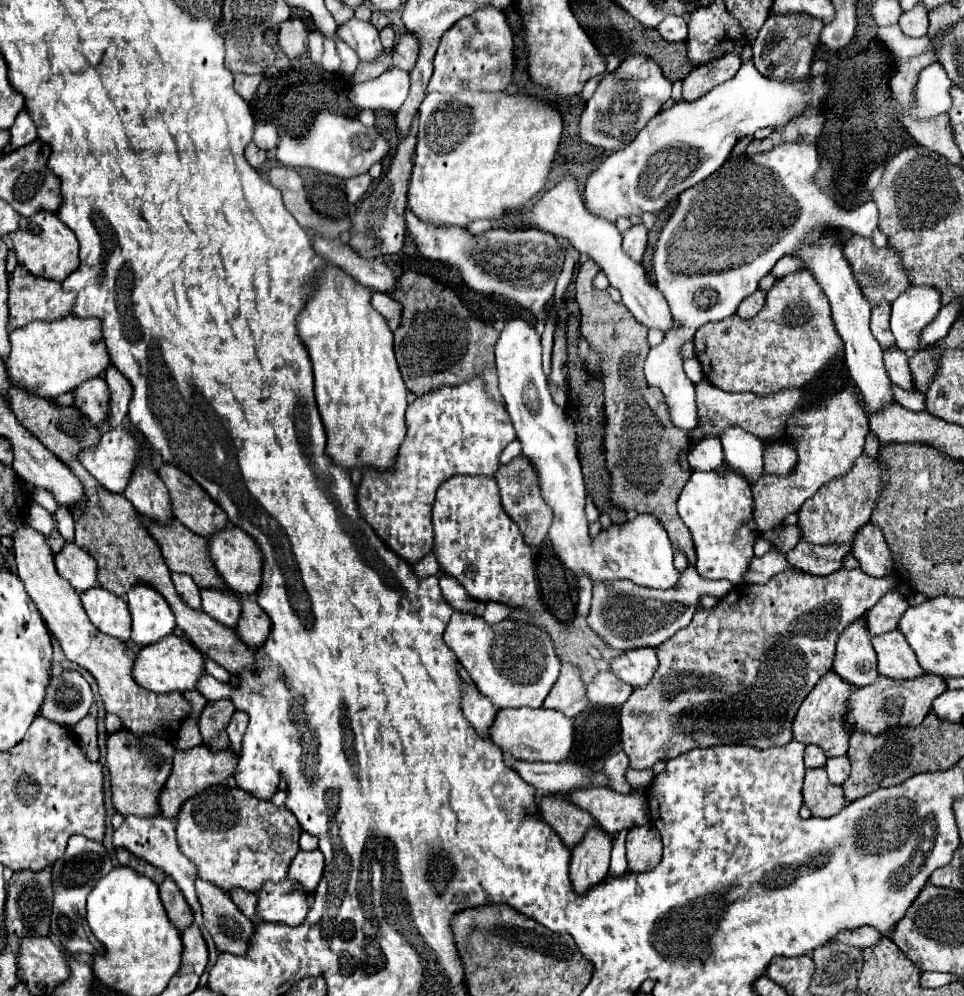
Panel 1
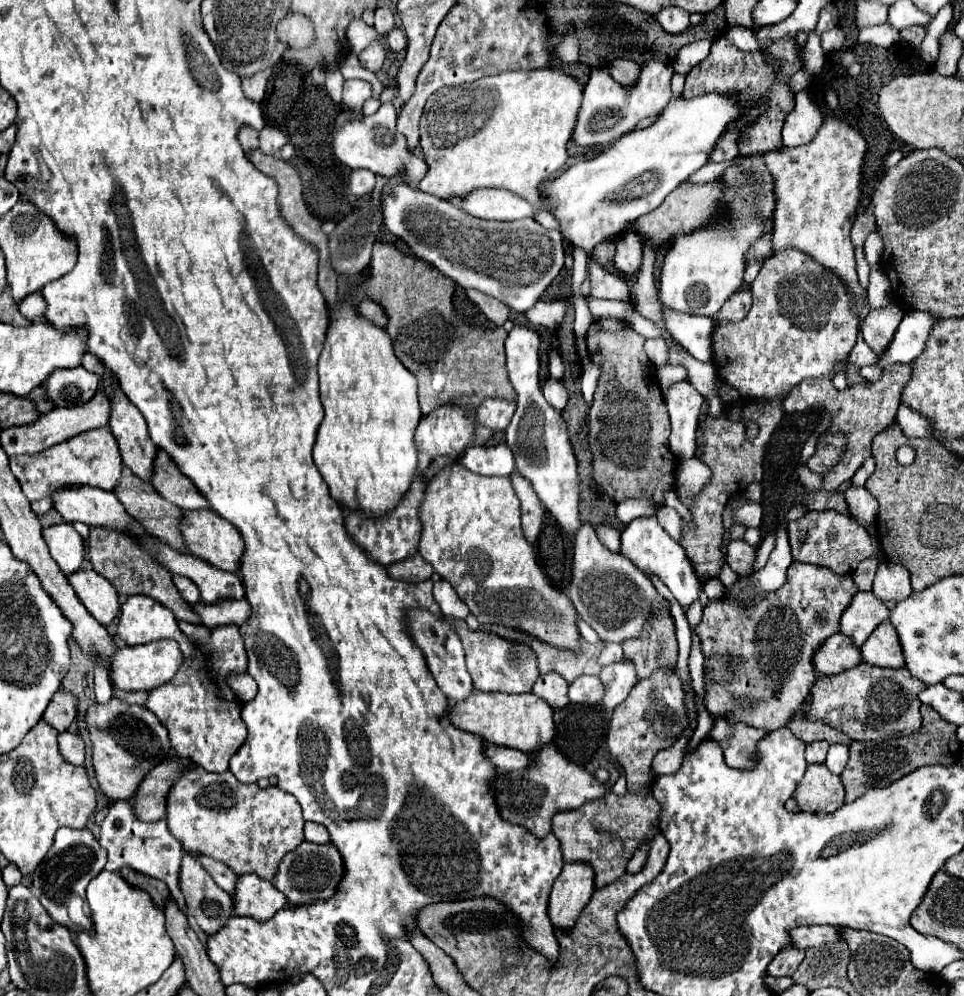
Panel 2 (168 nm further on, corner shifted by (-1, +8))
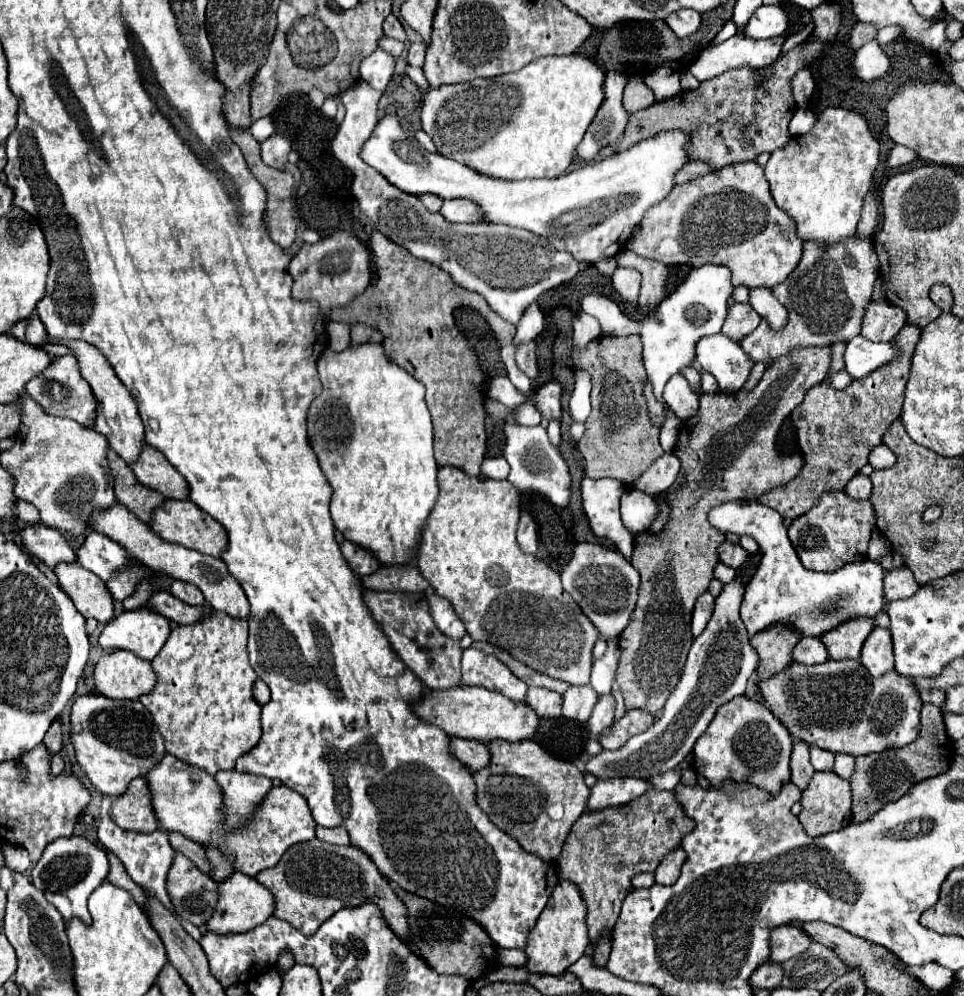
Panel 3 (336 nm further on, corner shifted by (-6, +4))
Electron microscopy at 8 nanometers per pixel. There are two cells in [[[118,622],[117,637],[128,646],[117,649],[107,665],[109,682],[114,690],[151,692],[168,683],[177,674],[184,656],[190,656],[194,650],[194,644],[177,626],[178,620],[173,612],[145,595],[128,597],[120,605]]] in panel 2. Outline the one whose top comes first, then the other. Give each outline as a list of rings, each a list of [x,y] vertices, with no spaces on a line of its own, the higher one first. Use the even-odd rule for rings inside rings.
[[[132,595],[127,601],[120,605],[118,615],[117,637],[125,641],[128,646],[145,646],[147,643],[154,643],[165,639],[172,639],[179,644],[184,656],[190,656],[194,650],[194,644],[182,633],[177,626],[178,620],[173,612],[158,601],[147,598],[145,595]]]
[[[172,639],[147,643],[145,646],[127,646],[117,649],[107,668],[109,670],[109,682],[114,690],[137,692],[147,691],[160,687],[168,683],[183,663],[184,654],[182,654],[179,644]]]

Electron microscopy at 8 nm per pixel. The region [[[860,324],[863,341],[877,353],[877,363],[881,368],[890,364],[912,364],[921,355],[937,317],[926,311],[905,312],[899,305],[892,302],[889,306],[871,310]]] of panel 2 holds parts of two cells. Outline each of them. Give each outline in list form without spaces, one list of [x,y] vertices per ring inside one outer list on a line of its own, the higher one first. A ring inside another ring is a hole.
[[[892,302],[868,314],[860,324],[861,337],[875,353],[880,354],[889,346],[905,311]]]
[[[926,311],[905,312],[889,346],[877,354],[877,363],[881,368],[890,364],[912,364],[921,355],[937,317]]]

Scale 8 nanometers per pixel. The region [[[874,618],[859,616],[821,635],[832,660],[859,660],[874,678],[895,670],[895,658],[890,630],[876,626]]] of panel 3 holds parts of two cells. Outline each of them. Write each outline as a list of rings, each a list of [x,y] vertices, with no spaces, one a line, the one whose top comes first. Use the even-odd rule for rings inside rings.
[[[868,616],[850,619],[821,635],[832,660],[860,660],[862,646],[870,636],[876,621]]]
[[[874,627],[862,646],[859,661],[874,678],[895,670],[892,634],[888,628]]]

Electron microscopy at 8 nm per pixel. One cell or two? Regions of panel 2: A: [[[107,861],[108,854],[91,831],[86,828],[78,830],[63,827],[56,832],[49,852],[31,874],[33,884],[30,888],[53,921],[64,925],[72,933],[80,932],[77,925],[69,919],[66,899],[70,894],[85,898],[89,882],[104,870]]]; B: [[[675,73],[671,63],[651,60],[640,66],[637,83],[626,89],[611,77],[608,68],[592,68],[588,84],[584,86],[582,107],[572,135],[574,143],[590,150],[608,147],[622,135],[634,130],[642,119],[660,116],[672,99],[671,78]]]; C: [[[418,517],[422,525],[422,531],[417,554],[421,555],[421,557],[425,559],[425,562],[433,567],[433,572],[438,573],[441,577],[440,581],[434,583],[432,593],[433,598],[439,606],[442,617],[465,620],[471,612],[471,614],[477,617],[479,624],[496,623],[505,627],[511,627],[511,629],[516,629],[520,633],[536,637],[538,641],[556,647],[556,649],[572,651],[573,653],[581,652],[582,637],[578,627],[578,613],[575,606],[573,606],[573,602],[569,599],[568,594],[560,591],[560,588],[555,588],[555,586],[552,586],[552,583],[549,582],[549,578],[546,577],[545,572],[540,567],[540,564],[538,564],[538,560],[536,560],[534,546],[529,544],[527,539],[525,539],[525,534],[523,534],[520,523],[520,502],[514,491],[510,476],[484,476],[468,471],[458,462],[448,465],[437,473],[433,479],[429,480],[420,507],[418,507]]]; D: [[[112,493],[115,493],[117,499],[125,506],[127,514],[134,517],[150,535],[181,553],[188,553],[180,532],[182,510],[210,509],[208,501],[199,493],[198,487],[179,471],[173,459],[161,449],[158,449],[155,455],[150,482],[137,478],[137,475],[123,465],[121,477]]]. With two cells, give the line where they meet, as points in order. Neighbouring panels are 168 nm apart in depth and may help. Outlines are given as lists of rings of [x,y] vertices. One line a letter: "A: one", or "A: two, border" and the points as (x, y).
A: one
B: one
C: two, border (441, 579), (449, 584), (470, 611)
D: two, border (150, 482), (164, 498), (182, 509)

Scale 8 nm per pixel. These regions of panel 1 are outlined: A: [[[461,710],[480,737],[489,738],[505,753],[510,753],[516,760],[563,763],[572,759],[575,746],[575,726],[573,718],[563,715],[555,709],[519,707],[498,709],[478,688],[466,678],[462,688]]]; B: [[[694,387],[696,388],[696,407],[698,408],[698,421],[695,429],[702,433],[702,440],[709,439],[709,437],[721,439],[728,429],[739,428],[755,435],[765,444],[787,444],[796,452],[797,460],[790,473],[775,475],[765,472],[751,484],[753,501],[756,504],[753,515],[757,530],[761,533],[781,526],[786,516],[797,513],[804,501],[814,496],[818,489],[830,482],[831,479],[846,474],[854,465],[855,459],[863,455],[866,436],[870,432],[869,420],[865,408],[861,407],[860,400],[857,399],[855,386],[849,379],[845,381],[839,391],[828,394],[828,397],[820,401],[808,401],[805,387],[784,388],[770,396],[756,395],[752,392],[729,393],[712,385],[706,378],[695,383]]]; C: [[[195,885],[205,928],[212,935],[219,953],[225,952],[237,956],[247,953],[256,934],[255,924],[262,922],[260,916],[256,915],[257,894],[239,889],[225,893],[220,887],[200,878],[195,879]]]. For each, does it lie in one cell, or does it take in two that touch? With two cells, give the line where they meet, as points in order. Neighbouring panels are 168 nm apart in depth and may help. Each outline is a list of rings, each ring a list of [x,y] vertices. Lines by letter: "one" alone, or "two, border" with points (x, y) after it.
A: two, border (498, 709), (495, 720), (489, 730), (489, 738)
B: one
C: two, border (229, 893), (235, 905), (254, 924)

